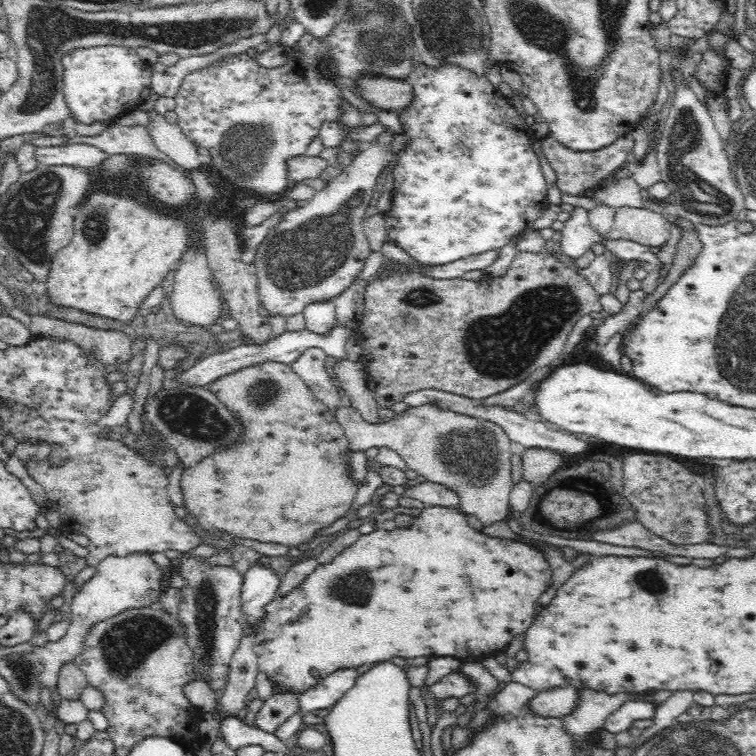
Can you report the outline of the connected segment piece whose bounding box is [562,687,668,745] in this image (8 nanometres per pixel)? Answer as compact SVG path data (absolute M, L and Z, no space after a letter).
M581 687L576 706L562 717L564 728L572 733L578 743L587 745L592 736L603 729L604 717L617 706L628 701L648 701L656 703L666 698L666 690L648 692L606 692Z

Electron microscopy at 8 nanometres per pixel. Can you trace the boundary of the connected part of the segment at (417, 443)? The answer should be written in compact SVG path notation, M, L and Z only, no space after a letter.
M424 405L420 408L409 407L405 413L397 413L388 422L369 424L360 417L352 406L340 406L333 410L334 419L340 424L344 435L349 441L350 451L365 452L370 448L386 447L396 451L406 462L409 469L414 470L431 482L445 484L455 491L458 497L458 510L463 514L476 516L484 526L498 521L509 520L511 513L510 490L513 482L513 460L520 444L510 441L504 432L492 422L476 420L474 416L464 415L456 411L448 411L434 406Z

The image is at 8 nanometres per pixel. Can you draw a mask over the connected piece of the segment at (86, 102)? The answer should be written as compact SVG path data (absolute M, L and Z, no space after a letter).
M127 46L78 47L60 56L63 65L60 93L70 116L78 122L110 121L124 114L124 107L138 102L138 89L149 85L150 71L135 49Z

